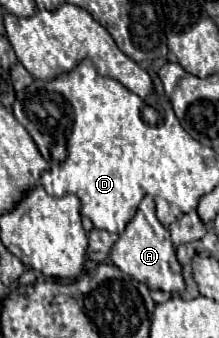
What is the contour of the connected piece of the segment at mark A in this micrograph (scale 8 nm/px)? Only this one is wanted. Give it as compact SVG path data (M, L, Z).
M146 195L134 215L134 219L126 225L126 231L120 235L120 239L114 243L110 259L114 265L130 275L132 279L148 285L148 289L160 289L168 295L182 293L186 289L184 277L182 277L182 265L176 259L176 249L170 239L170 231L156 219L156 205L150 195Z

